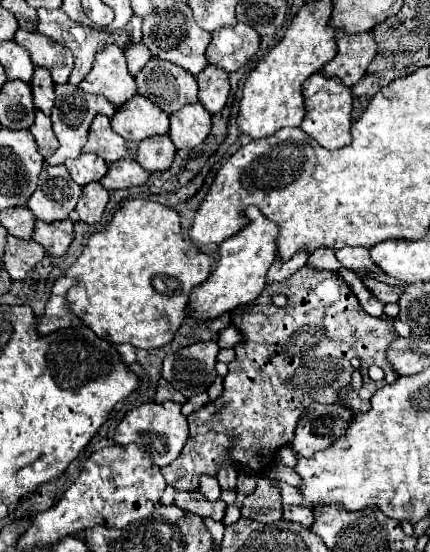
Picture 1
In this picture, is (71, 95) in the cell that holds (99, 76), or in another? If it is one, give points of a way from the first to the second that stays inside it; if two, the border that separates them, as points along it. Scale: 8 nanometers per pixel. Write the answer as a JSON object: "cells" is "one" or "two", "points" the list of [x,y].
{"cells":"two","points":[[78,86],[86,93],[105,97],[117,108]]}

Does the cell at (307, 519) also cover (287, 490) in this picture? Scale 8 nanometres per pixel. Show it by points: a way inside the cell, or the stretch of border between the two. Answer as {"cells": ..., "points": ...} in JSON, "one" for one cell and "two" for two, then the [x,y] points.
{"cells":"two","points":[[283,504],[302,504],[303,506],[314,509]]}

